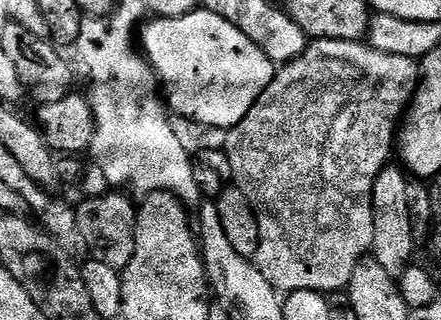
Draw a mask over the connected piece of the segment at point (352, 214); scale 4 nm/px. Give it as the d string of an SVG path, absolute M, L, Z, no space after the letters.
M312 39L308 47L290 62L283 64L277 70L276 76L260 96L258 101L246 113L246 117L238 126L227 132L226 150L230 157L233 180L248 194L248 199L256 209L260 244L254 260L256 268L270 281L270 285L280 293L294 291L318 291L321 293L340 293L347 288L350 277L354 277L354 269L360 260L371 252L374 241L374 209L372 194L378 173L389 166L391 155L394 155L394 140L398 128L415 96L416 88L420 86L422 67L411 55L388 53L382 48L373 47L367 41L354 39Z

